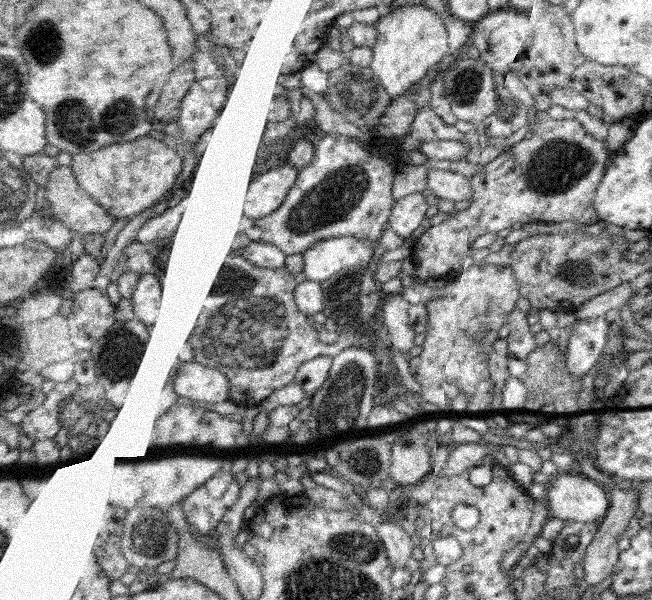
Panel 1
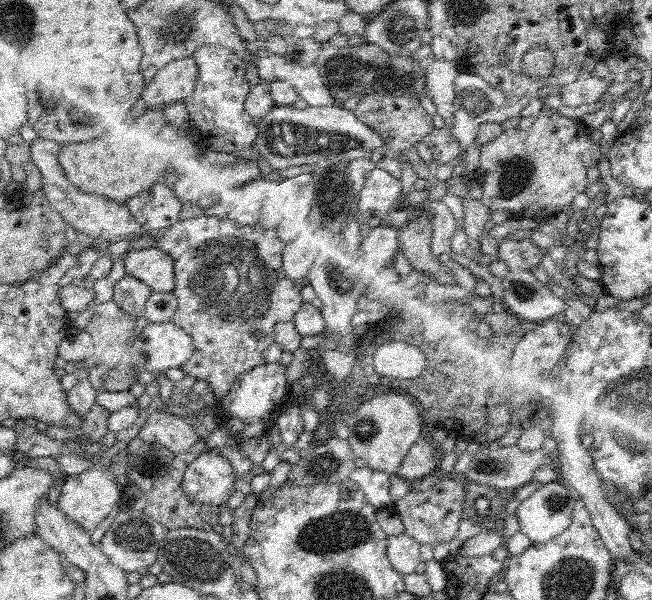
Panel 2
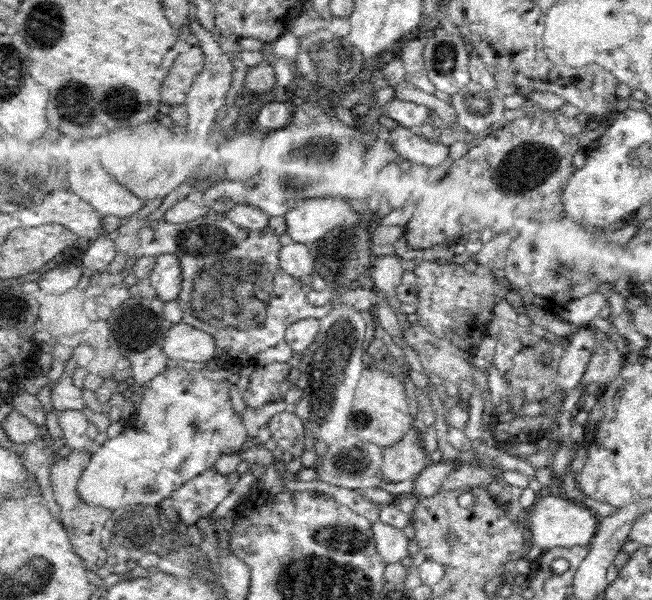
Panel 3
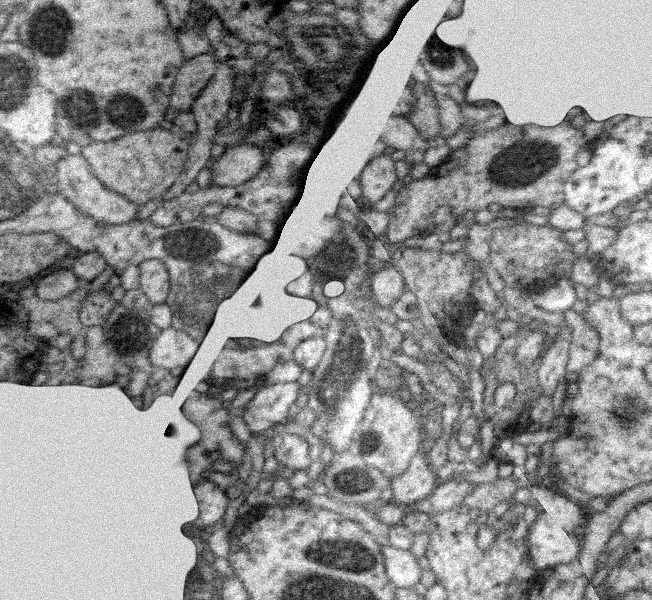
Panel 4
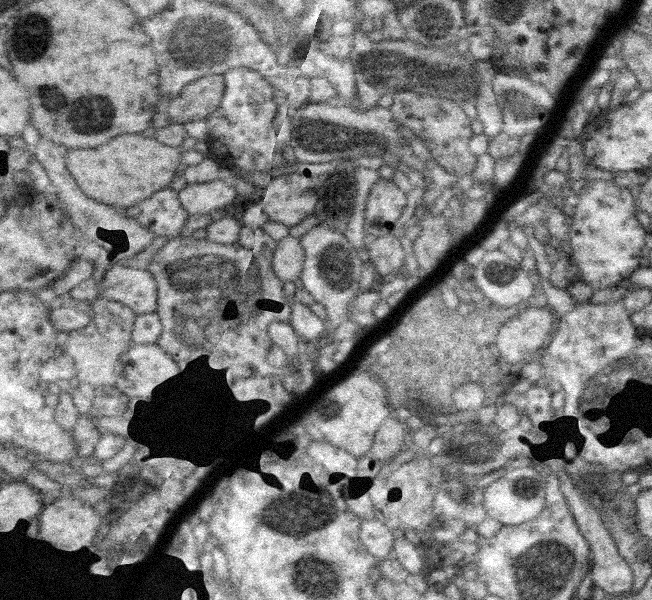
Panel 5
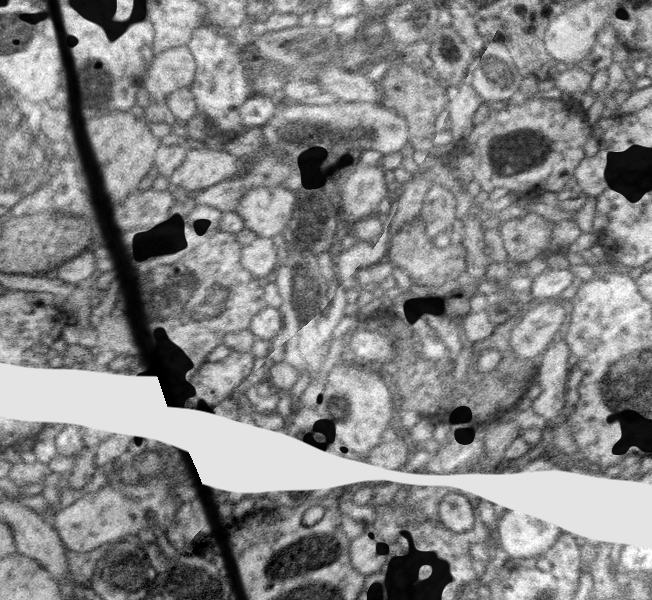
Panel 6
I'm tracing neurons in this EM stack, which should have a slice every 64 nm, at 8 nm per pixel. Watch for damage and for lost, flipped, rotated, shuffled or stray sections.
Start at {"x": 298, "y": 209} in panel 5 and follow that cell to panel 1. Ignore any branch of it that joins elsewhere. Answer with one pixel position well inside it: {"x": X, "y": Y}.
{"x": 330, "y": 259}

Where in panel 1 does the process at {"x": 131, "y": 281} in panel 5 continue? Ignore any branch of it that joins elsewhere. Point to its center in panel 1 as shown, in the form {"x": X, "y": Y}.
{"x": 149, "y": 302}

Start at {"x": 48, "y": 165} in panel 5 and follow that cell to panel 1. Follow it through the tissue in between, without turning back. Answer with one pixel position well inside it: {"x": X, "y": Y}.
{"x": 65, "y": 196}

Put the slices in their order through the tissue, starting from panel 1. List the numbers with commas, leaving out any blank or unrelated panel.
1, 3, 4, 6, 2, 5

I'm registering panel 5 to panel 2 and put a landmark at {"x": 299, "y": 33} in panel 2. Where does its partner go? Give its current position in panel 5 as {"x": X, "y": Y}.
{"x": 334, "y": 29}

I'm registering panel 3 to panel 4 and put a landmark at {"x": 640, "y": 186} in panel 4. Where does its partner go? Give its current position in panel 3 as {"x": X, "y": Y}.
{"x": 636, "y": 194}

